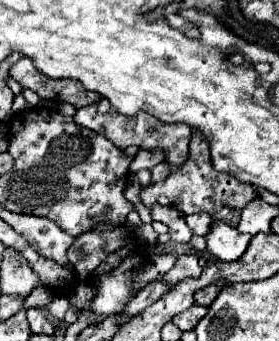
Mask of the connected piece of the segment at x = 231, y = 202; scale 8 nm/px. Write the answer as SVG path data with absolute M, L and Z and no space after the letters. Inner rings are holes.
M195 130L193 138L191 138L191 144L189 144L187 164L183 164L183 168L171 170L171 174L169 174L167 180L143 188L141 190L141 200L143 200L143 204L147 208L151 208L161 194L167 196L169 202L171 202L171 206L177 208L185 216L197 214L197 212L207 212L213 220L221 220L221 222L227 222L233 228L237 228L239 216L241 216L241 208L245 208L251 200L255 200L257 190L255 190L255 186L243 184L241 180L237 180L231 174L217 172L211 166L211 154L209 154L207 138Z

